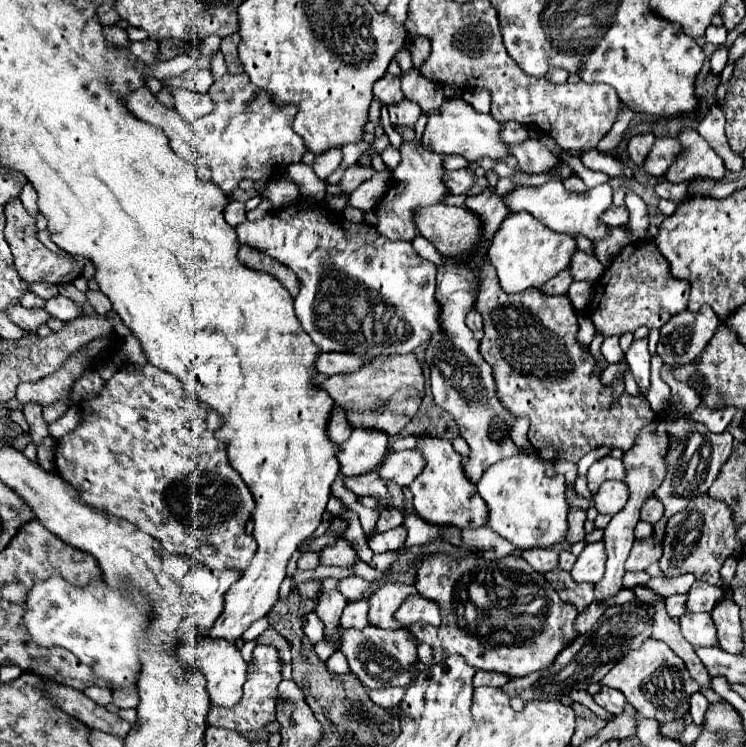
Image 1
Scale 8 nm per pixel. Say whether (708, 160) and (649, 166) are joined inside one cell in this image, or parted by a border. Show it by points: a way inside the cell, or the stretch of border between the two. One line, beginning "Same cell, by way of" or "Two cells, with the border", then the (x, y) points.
Two cells, with the border (664, 179), (664, 173), (667, 173), (667, 170), (675, 163), (675, 160), (684, 150), (684, 146), (680, 145), (677, 137)

